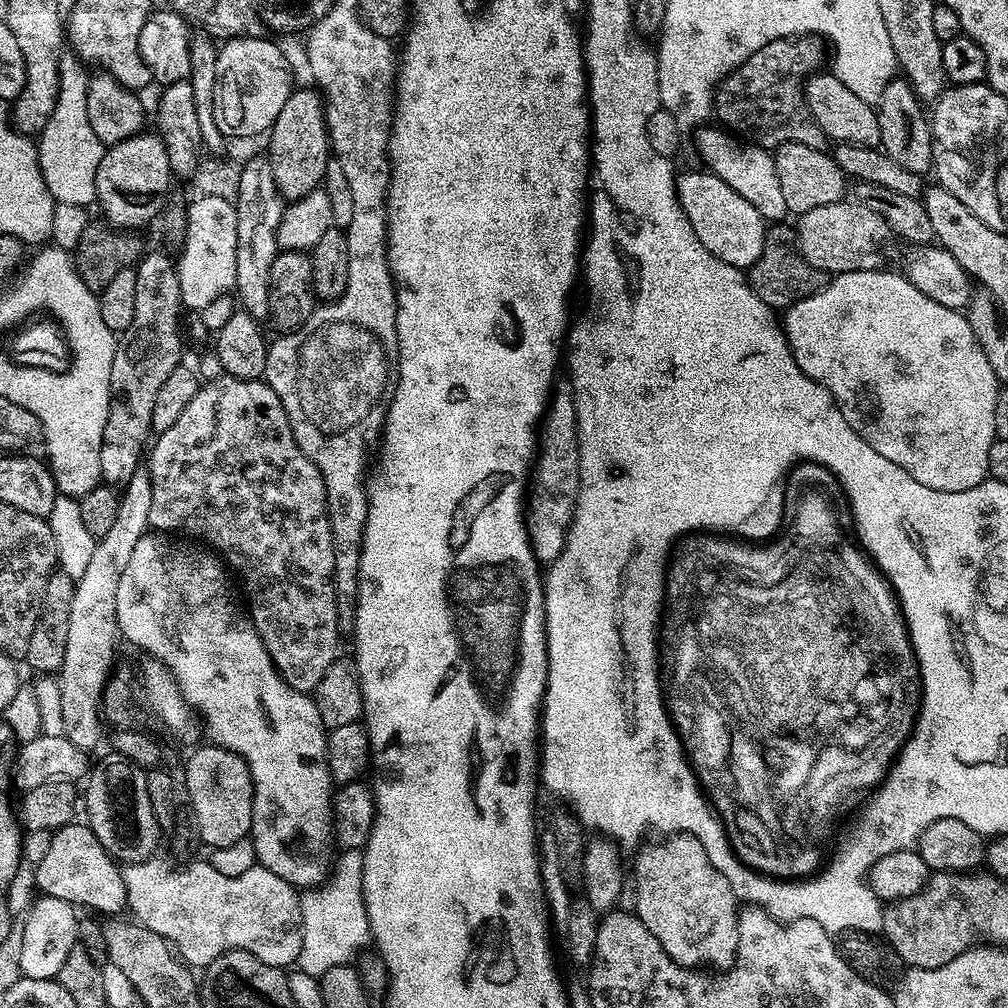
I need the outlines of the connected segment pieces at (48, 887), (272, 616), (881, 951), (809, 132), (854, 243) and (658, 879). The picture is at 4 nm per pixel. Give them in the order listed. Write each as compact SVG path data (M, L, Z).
M73 822L51 833L52 841L36 864L36 884L43 895L65 900L81 909L93 908L93 913L120 914L128 908L128 895L121 865L113 860L102 842L84 822Z
M217 375L217 380L201 383L198 394L194 394L192 401L182 410L178 422L170 426L170 430L159 433L151 445L152 457L146 460L146 467L152 479L152 497L150 498L149 525L160 534L176 534L179 528L185 528L196 536L201 536L205 545L211 546L226 561L229 569L237 568L244 579L244 588L248 591L248 600L252 603L250 615L256 633L262 638L266 650L272 659L272 665L280 671L280 676L294 690L305 694L315 693L322 674L338 659L336 652L336 639L340 636L342 625L340 616L336 612L336 582L332 579L334 574L334 550L336 544L332 540L332 527L326 515L328 499L322 476L314 462L302 454L298 442L292 433L290 422L286 418L286 410L274 394L274 390L263 379L239 380L233 376Z
M866 882L866 890L868 896L873 896L872 900L876 900L876 912L880 912L880 920L876 920L876 925L872 928L851 928L851 926L830 926L830 922L818 920L822 930L826 930L826 940L833 940L832 952L835 957L856 976L861 983L868 984L870 988L875 988L890 1002L895 1004L900 1001L900 996L904 992L904 981L909 978L912 972L940 972L946 969L953 960L944 960L942 964L921 965L914 964L896 948L895 941L888 936L887 925L885 924L885 916L892 908L897 908L900 900L896 896L890 899L881 899L878 894L874 894L875 885Z
M800 34L795 39L775 40L762 46L762 50L750 54L750 58L746 58L746 62L742 62L738 68L729 72L716 85L714 93L715 119L720 119L721 121L717 121L727 131L745 141L759 144L761 148L775 150L782 144L801 144L810 146L819 152L828 152L830 148L828 136L814 122L808 109L808 102L804 98L804 85L808 77L823 65L820 64L824 60L823 46L825 47L815 35Z
M845 198L834 202L830 206L818 206L809 212L799 213L797 224L794 224L796 246L799 256L810 266L825 274L839 274L841 272L875 272L881 267L880 243L890 236L886 222L874 214L874 210L866 210L866 206L857 204Z
M672 834L667 837L669 840L664 840L661 844L648 844L644 849L641 850L640 853L636 856L636 908L634 907L634 915L639 918L641 922L646 926L646 930L650 930L650 934L654 934L654 938L658 938L658 942L662 946L662 950L666 950L666 954L672 959L676 964L681 964L683 968L695 968L699 969L701 966L708 966L704 964L713 964L713 969L716 970L727 970L732 967L733 964L736 963L736 951L738 950L738 922L740 912L738 911L738 907L736 908L736 904L738 905L738 897L734 894L734 890L730 886L730 882L726 878L726 874L722 874L719 872L714 866L714 862L710 862L710 858L706 854L706 850L702 846L702 842L698 842L698 838L694 838L693 836L687 834Z

